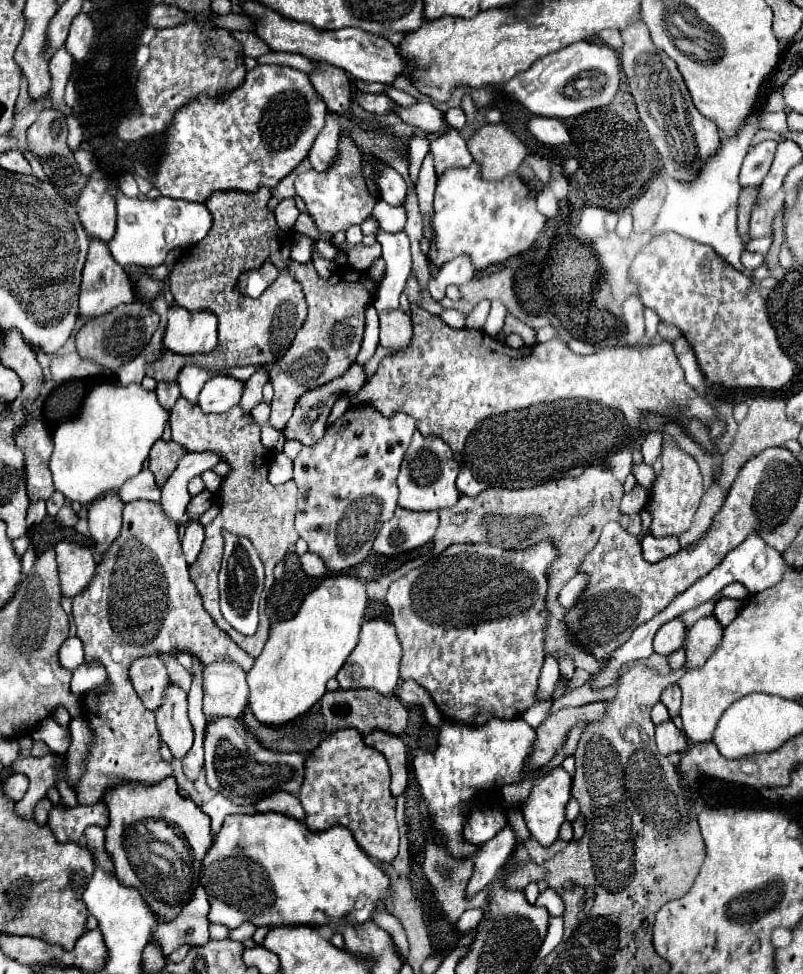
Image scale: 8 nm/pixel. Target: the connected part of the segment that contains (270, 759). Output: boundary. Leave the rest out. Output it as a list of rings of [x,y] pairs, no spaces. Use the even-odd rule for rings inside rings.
[[[214,717],[206,727],[204,749],[208,785],[214,791],[220,791],[234,805],[254,805],[256,801],[278,789],[298,793],[304,781],[304,755],[264,749],[240,719]]]

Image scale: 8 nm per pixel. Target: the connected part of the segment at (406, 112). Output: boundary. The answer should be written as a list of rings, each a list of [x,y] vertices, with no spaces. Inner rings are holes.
[[[418,101],[418,103],[414,103],[412,107],[402,107],[402,105],[398,105],[396,115],[398,115],[404,123],[414,125],[414,127],[418,127],[420,131],[430,133],[430,135],[440,135],[440,133],[446,129],[444,115],[442,115],[434,105],[428,105],[428,103],[424,103],[424,101]]]

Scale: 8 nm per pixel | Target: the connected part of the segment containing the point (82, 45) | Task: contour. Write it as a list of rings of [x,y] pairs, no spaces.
[[[80,13],[78,17],[74,17],[68,39],[66,39],[66,49],[68,53],[76,59],[82,61],[94,47],[94,21],[86,15]]]

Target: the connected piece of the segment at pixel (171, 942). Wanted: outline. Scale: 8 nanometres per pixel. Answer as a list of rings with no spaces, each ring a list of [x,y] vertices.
[[[196,887],[192,899],[182,907],[178,917],[172,921],[158,921],[152,941],[160,947],[162,955],[168,957],[180,945],[206,945],[208,943],[208,895],[204,887]]]

